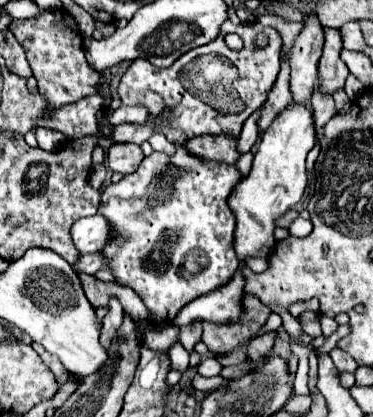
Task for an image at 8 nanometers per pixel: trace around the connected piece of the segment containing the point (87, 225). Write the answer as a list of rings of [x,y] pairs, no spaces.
[[[99,214],[77,220],[71,226],[71,240],[81,254],[91,254],[91,252],[101,250],[109,242],[107,220]]]

